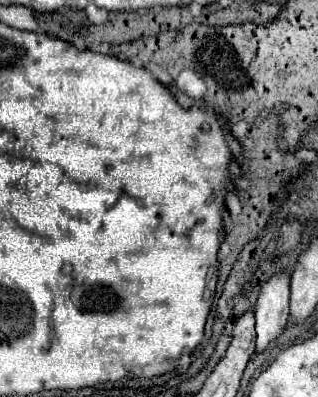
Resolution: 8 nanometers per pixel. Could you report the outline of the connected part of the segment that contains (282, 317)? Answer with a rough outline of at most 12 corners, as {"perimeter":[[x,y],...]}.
{"perimeter":[[275,273],[255,307],[257,351],[289,321],[289,275]]}

